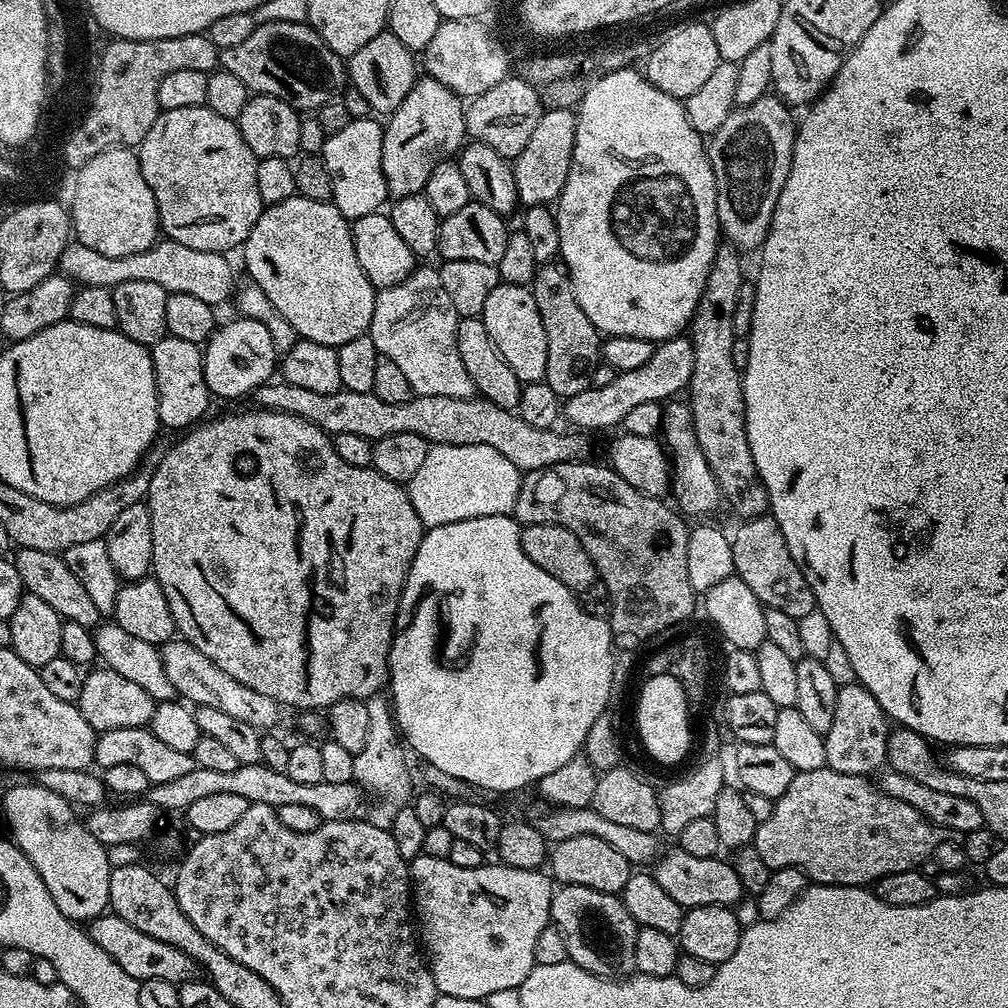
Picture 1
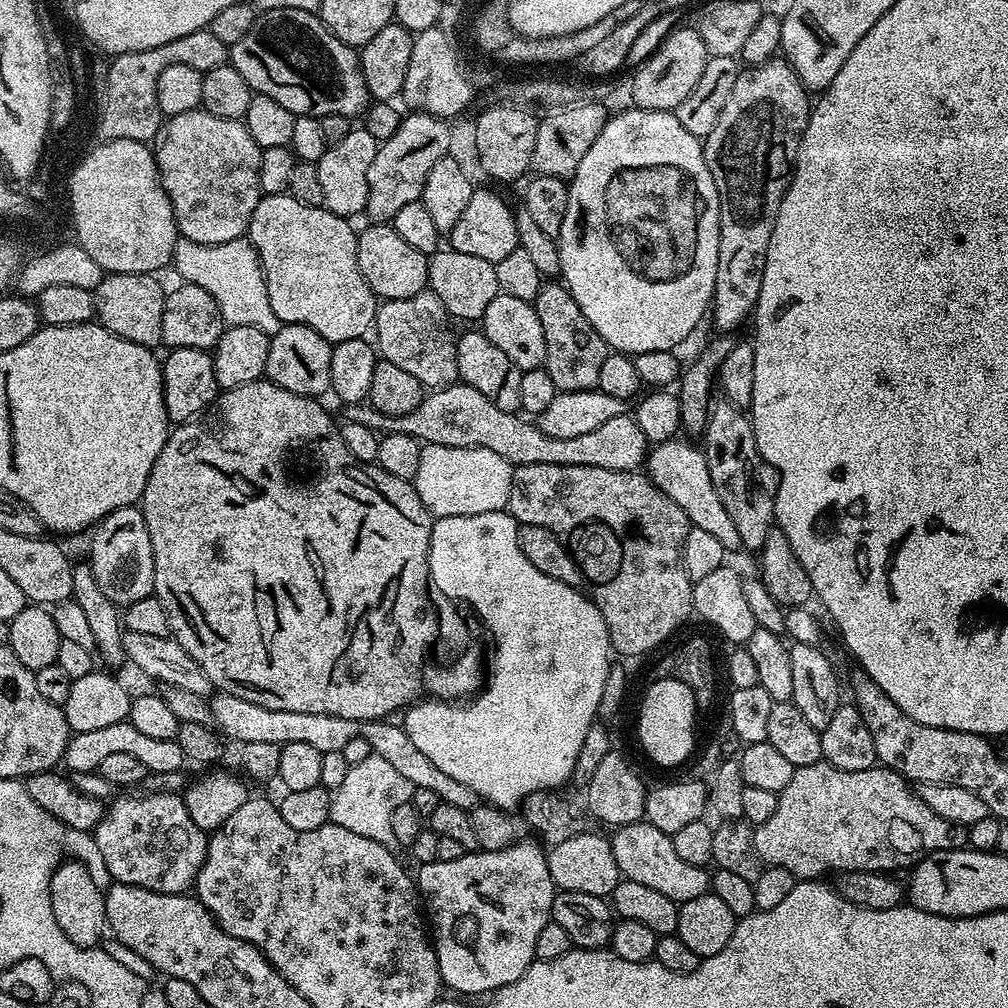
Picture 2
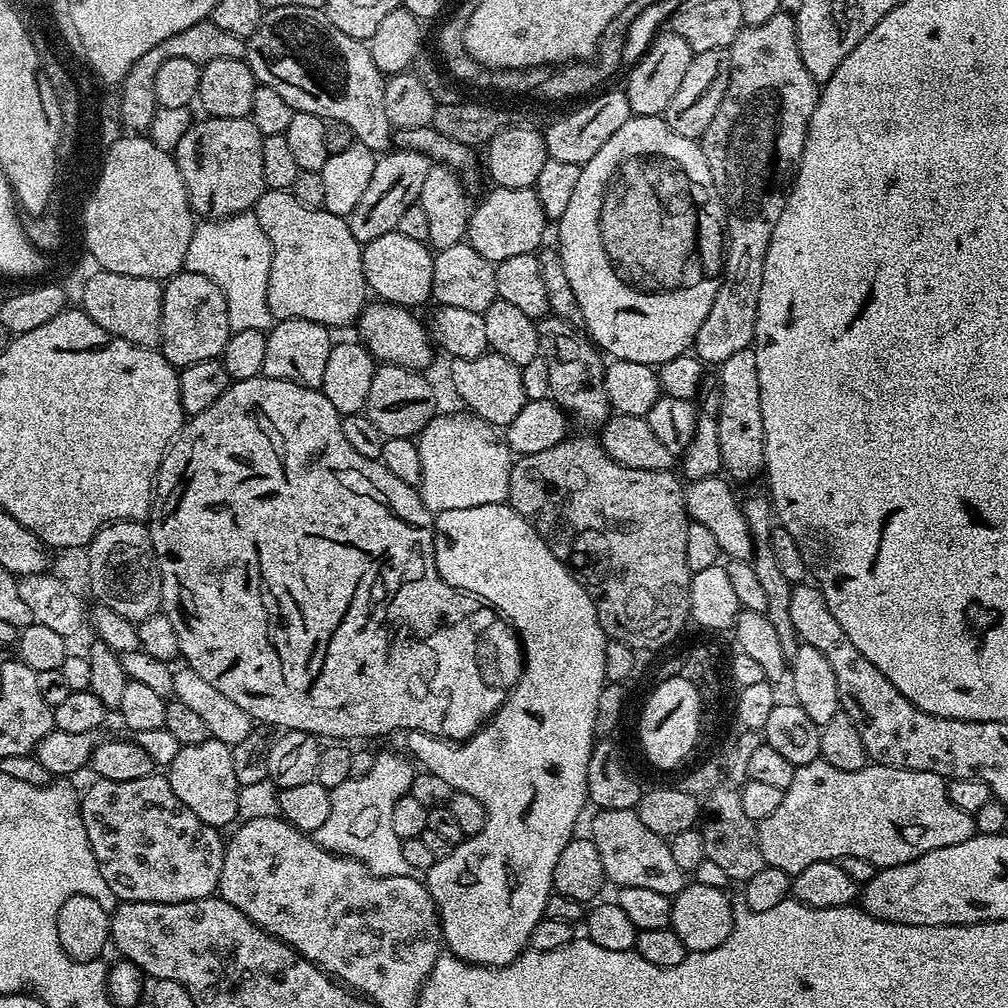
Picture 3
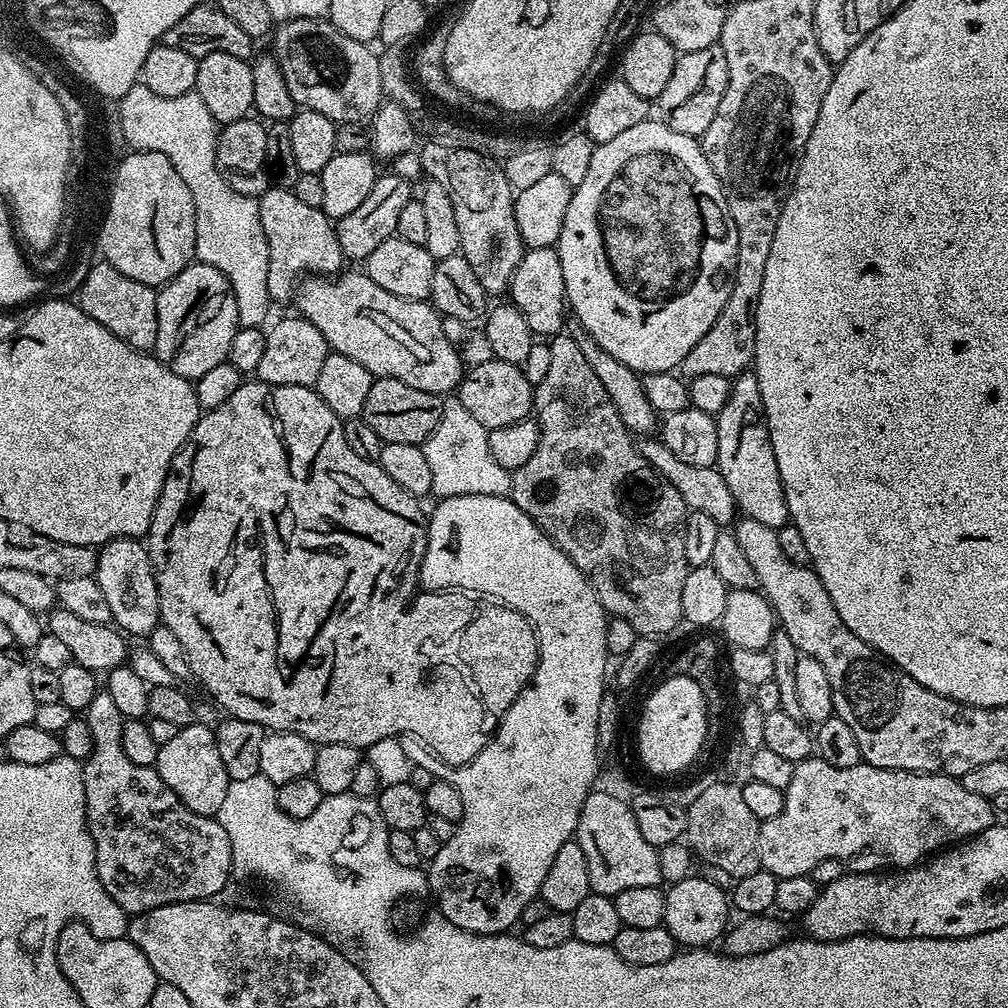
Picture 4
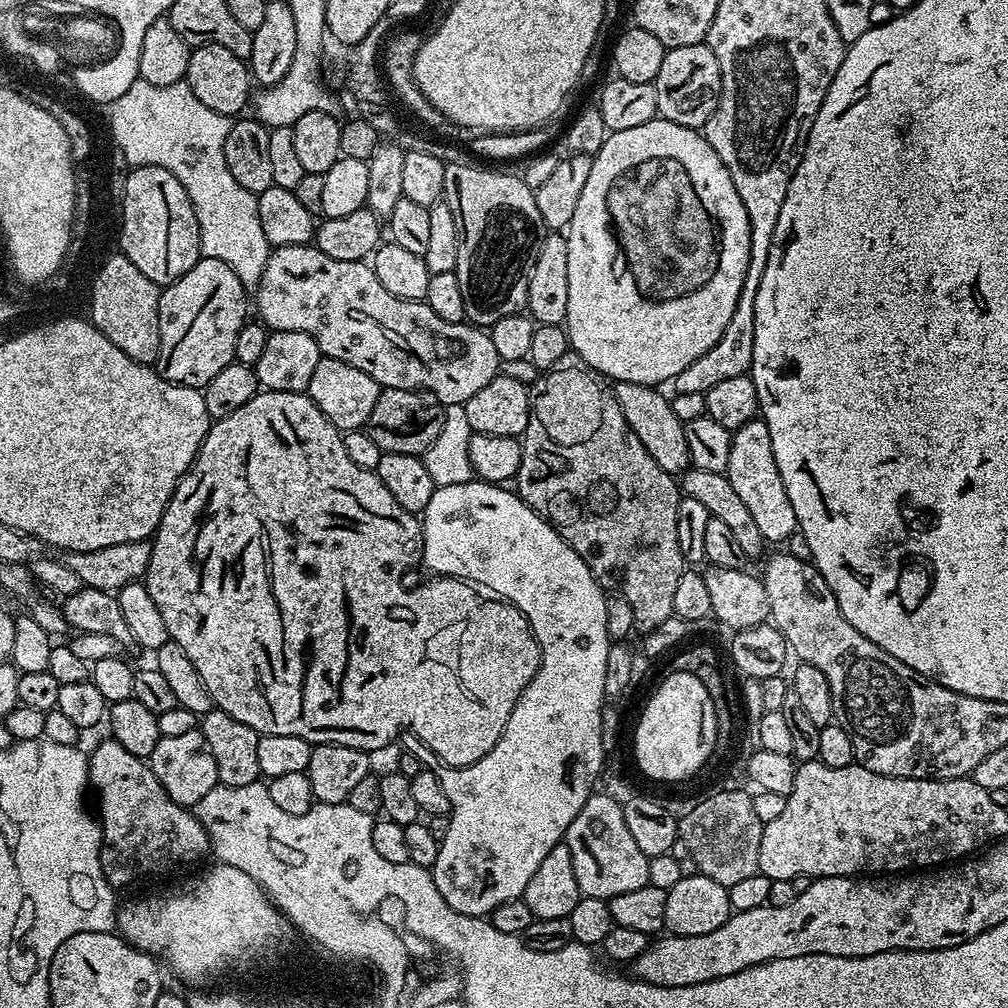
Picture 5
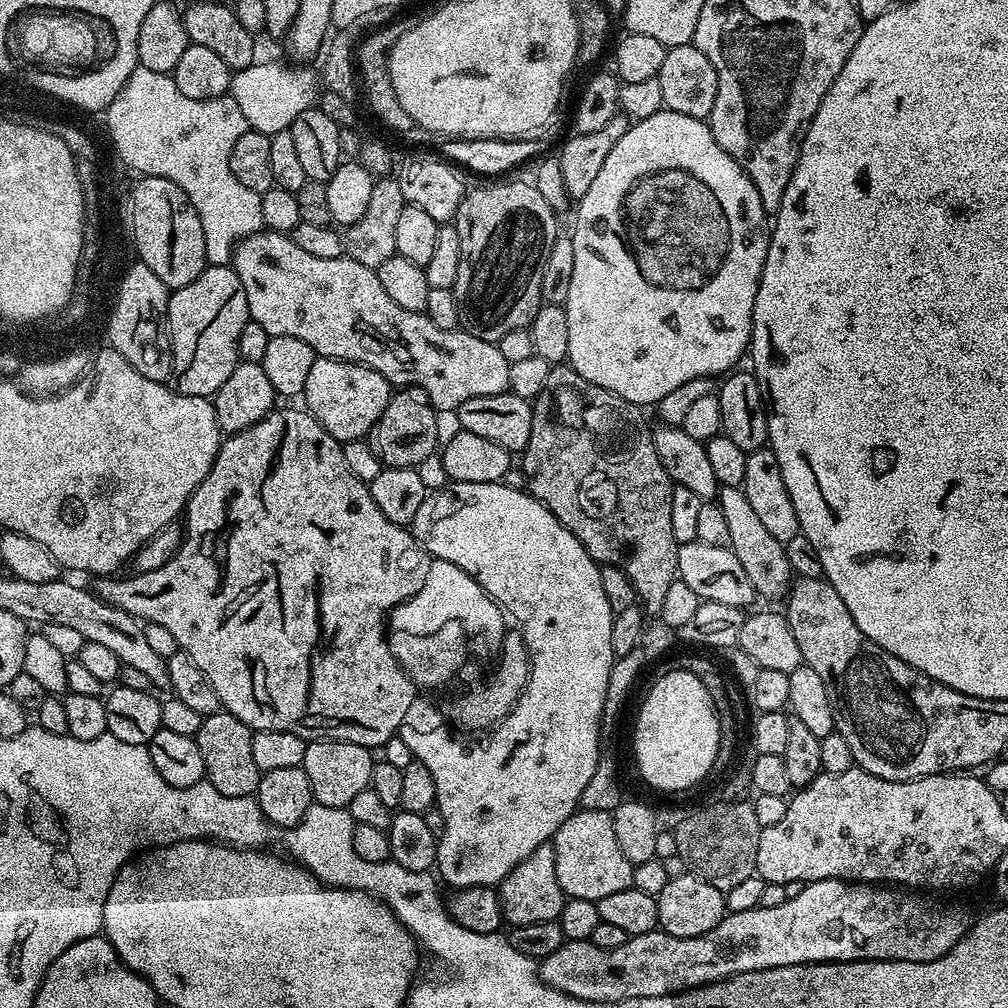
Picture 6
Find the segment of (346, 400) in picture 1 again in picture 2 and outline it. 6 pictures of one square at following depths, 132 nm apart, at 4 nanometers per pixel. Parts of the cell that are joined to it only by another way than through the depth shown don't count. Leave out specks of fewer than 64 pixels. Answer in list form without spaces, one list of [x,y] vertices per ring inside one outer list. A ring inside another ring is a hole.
[[[463,382],[429,391],[424,400],[418,402],[414,410],[410,410],[410,414],[382,414],[368,402],[347,405],[346,412],[347,419],[362,422],[362,426],[370,426],[377,434],[401,432],[414,437],[421,445],[494,450],[494,454],[502,454],[502,458],[506,458],[506,462],[513,466],[594,466],[611,472],[635,472],[645,463],[650,451],[648,440],[642,430],[638,430],[635,415],[610,418],[610,422],[605,422],[603,426],[597,426],[578,438],[550,438],[550,434],[542,434],[540,427],[529,422],[523,415],[498,410],[498,406],[490,402],[490,398]]]

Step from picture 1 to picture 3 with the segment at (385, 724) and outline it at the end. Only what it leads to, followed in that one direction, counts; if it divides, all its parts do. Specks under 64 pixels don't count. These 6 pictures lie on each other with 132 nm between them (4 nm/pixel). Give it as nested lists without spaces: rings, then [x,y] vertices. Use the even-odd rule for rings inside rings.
[[[380,752],[376,757],[374,766],[370,766],[370,774],[362,774],[362,778],[342,782],[342,786],[331,789],[330,818],[314,834],[316,843],[321,844],[326,850],[339,852],[341,856],[352,856],[365,864],[375,876],[405,876],[406,878],[421,879],[421,872],[414,870],[410,862],[402,855],[401,840],[394,834],[394,802],[398,798],[408,795],[412,779],[415,778],[417,769],[407,755],[399,756],[396,752]]]

